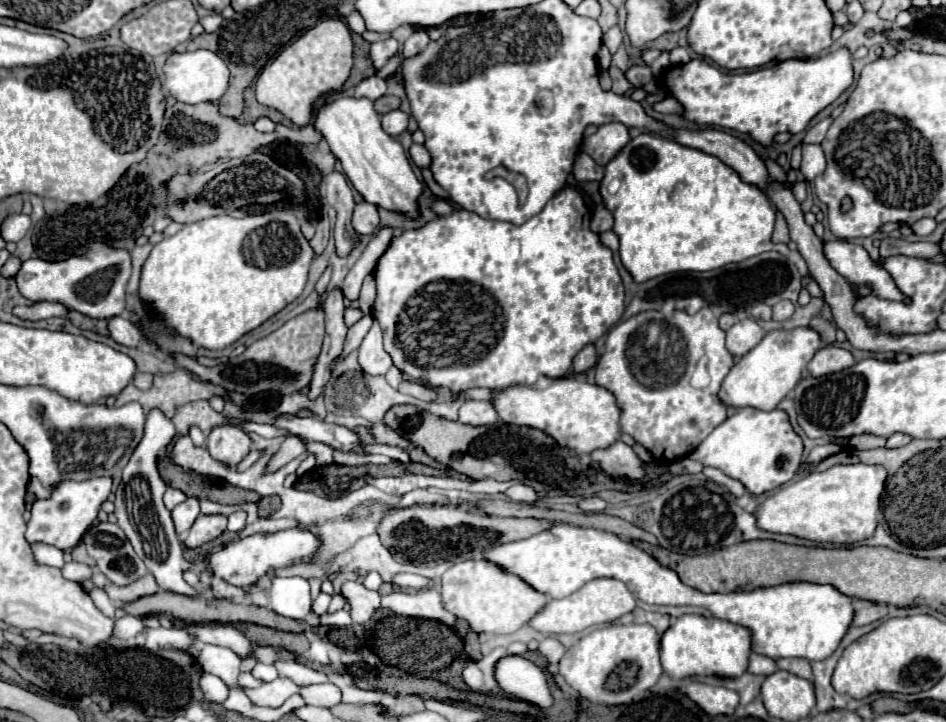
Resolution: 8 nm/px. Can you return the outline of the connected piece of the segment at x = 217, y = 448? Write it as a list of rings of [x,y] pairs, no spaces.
[[[236,425],[214,427],[214,431],[208,435],[208,451],[212,459],[226,467],[238,465],[250,453],[250,447],[252,441],[248,433]]]

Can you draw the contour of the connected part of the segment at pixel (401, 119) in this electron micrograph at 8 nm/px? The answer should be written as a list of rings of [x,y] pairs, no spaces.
[[[400,109],[382,115],[382,129],[390,137],[398,137],[402,131],[406,131],[406,127],[408,127],[408,115],[402,113]]]

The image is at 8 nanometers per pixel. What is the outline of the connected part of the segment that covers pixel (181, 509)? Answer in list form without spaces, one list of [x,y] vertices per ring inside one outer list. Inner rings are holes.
[[[188,497],[184,503],[176,505],[172,509],[172,519],[174,519],[174,525],[176,525],[176,533],[188,531],[194,525],[198,515],[200,515],[200,501],[196,497]]]

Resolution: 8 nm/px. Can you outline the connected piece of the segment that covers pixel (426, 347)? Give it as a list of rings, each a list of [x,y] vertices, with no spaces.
[[[564,187],[558,191],[546,207],[530,217],[522,225],[512,225],[506,221],[482,219],[472,211],[458,209],[452,215],[438,217],[418,229],[408,229],[400,237],[394,237],[384,255],[378,259],[374,269],[376,277],[376,301],[374,301],[374,317],[378,319],[384,333],[384,349],[390,353],[394,365],[414,379],[428,381],[432,385],[448,387],[450,391],[466,391],[472,387],[488,387],[500,389],[514,383],[534,385],[538,377],[564,377],[572,367],[574,355],[588,343],[600,339],[612,325],[616,325],[624,311],[624,287],[618,275],[618,269],[612,261],[612,251],[600,243],[600,235],[590,229],[590,211],[584,203],[584,197],[572,189]]]

